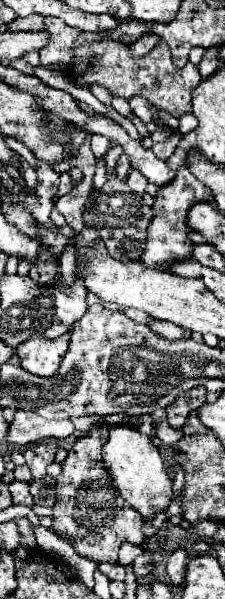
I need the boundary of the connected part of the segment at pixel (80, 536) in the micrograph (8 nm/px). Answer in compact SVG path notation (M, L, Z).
M97 426L93 428L85 438L79 438L65 462L61 464L61 476L57 478L57 504L53 506L55 526L53 530L57 534L67 536L77 554L87 556L95 562L111 562L115 564L119 544L131 542L131 544L143 544L143 518L135 508L129 508L125 500L121 500L121 494L111 482L111 476L101 460L101 450L105 446L109 428Z

